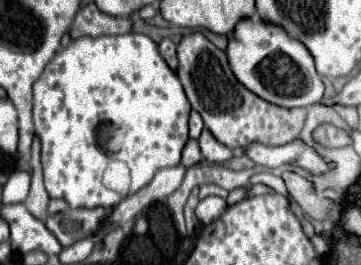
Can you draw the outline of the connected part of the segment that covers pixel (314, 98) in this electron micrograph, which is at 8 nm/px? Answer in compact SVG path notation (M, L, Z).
M259 18L241 20L229 38L227 56L237 80L271 104L283 108L307 108L323 98L325 86L315 72L313 56L309 56L309 50L299 40L289 40L275 24L265 24Z

